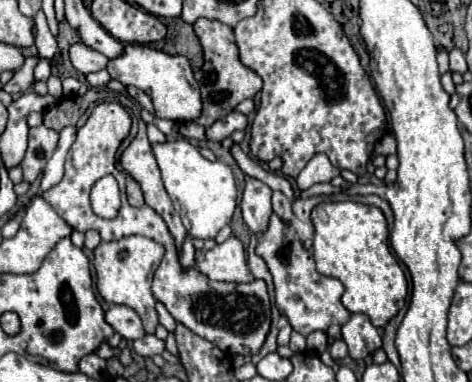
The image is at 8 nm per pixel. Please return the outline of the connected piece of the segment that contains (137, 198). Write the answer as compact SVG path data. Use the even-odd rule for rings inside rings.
M126 176L126 198L132 206L142 206L144 204L144 196L142 190L138 186L138 182L132 176Z

